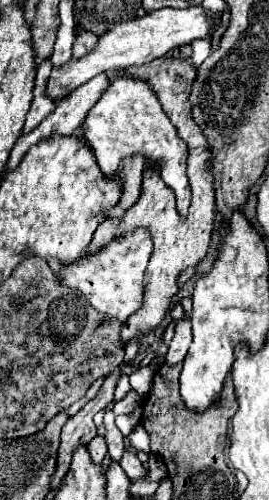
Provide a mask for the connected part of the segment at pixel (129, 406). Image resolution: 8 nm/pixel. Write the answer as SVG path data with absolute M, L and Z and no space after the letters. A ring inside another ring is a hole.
M129 390L127 392L127 396L123 398L123 400L119 400L119 402L115 402L115 406L113 406L113 412L119 416L119 414L131 414L139 404L137 402L141 402L141 398L139 398L139 394L135 392L135 390Z

